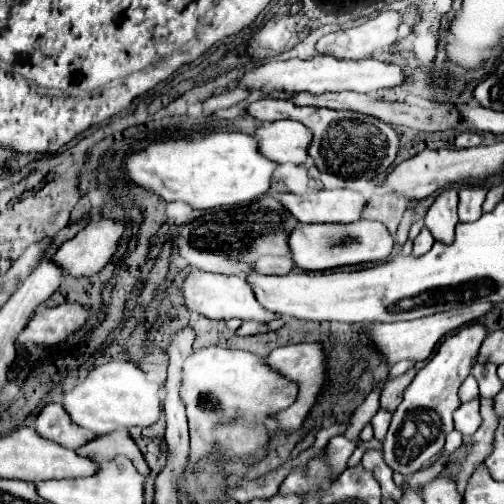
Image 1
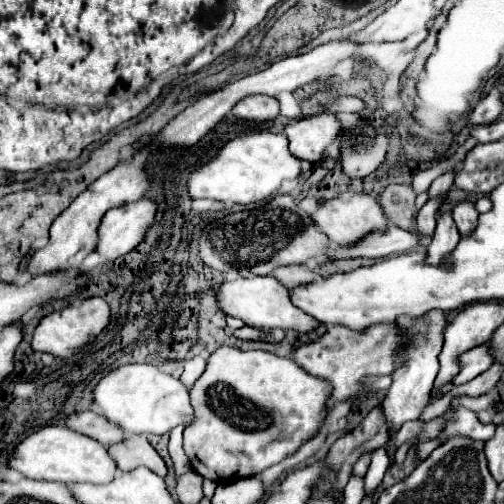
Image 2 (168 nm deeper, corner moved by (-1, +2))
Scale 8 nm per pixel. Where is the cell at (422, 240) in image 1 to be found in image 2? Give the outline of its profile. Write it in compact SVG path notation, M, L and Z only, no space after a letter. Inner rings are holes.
M445 194L437 196L437 198L429 198L425 202L425 206L419 210L419 214L417 214L417 228L419 228L421 234L425 234L425 236L433 234L437 212L439 212L439 206L443 204L443 200L445 200Z

